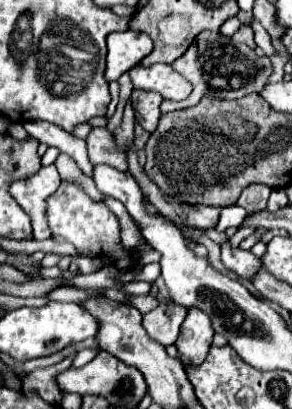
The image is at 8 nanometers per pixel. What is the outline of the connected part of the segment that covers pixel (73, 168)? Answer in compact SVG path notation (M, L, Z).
M60 153L58 159L54 161L54 165L58 167L58 173L60 173L62 179L78 183L78 185L80 185L80 187L82 187L82 189L84 189L84 191L86 191L94 201L102 201L102 199L104 199L104 195L98 193L94 181L90 181L90 177L86 177L86 175L80 171L80 167L70 159L70 155Z

